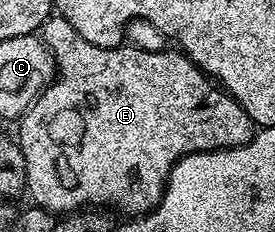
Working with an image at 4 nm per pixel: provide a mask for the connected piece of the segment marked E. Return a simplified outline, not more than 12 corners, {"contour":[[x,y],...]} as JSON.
{"contour":[[88,44],[17,123],[28,198],[149,214],[254,121],[181,49]]}

